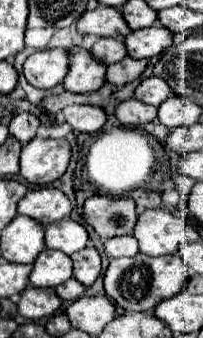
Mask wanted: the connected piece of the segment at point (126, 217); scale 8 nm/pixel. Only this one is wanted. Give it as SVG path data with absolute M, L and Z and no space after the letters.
M92 196L84 202L82 218L100 234L100 238L114 238L132 234L136 224L136 210L132 198Z

